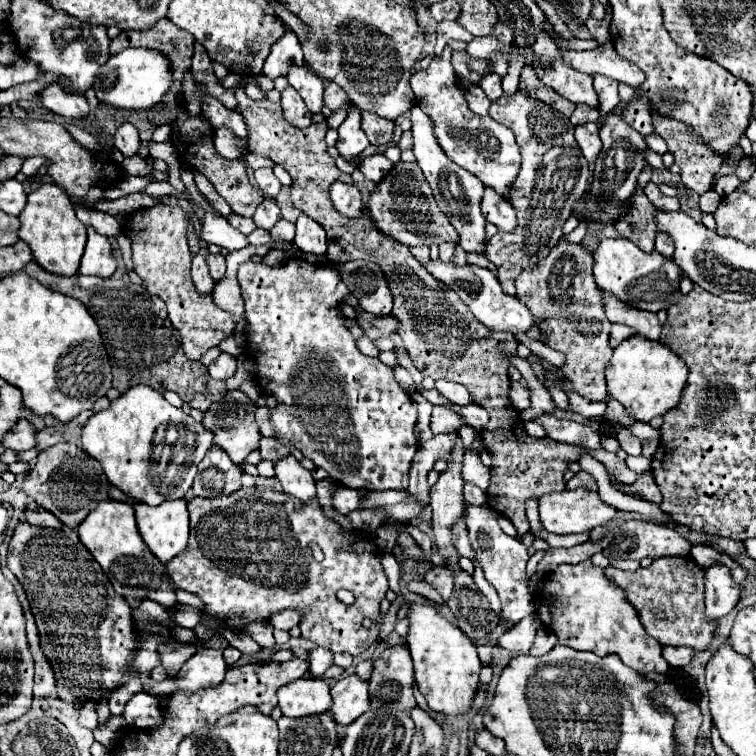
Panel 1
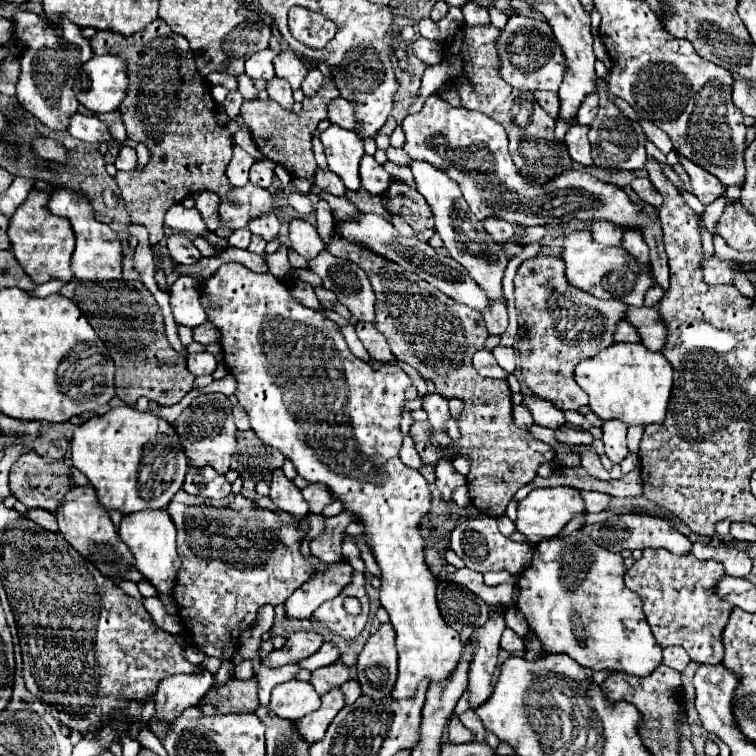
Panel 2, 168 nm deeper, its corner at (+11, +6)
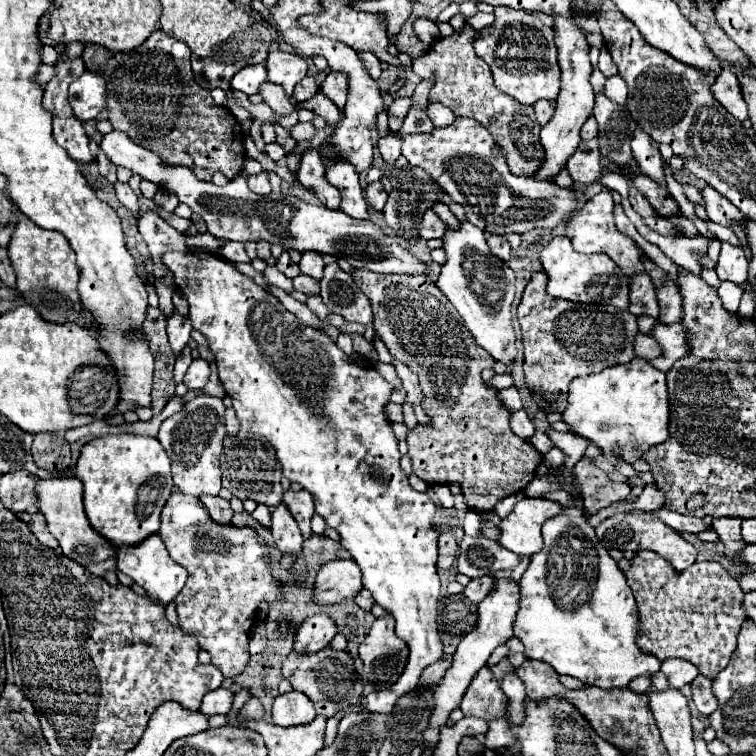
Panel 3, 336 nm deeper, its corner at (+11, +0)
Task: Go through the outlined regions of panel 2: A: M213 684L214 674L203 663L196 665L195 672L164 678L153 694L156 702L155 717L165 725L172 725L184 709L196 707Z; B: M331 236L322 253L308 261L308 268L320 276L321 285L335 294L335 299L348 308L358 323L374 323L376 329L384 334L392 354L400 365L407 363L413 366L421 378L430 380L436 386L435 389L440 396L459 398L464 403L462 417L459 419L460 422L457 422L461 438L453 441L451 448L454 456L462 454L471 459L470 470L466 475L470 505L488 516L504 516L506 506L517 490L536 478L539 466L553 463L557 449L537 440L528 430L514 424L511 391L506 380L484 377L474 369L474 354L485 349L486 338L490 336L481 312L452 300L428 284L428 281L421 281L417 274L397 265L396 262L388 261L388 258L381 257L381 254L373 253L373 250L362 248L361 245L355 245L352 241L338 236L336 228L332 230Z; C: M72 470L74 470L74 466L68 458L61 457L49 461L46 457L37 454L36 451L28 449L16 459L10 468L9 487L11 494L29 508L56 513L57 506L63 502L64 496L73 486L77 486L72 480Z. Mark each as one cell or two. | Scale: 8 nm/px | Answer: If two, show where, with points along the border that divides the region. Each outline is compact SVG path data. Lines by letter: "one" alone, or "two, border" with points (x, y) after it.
A: one
B: two, border (325, 249), (336, 256), (345, 257), (353, 261), (367, 276), (375, 294), (373, 322)
C: one

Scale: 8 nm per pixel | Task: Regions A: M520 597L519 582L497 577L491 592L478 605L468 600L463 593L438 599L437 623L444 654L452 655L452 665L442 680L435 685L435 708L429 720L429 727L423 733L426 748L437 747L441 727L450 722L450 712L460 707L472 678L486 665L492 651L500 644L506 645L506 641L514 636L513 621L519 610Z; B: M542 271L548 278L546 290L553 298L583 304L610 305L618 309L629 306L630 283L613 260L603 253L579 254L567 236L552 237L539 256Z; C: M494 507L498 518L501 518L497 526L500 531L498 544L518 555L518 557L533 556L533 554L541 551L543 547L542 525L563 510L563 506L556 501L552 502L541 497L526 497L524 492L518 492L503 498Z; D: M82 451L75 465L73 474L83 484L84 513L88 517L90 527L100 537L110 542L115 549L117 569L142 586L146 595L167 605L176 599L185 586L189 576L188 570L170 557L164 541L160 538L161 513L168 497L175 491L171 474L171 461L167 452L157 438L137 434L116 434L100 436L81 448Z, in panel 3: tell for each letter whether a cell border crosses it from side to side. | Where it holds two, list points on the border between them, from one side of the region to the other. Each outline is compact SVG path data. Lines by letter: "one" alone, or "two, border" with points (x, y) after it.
A: two, border (477, 605), (475, 625), (457, 643), (453, 655)
B: one
C: two, border (525, 497), (523, 496), (501, 520)
D: two, border (156, 533), (148, 535), (135, 545), (124, 545), (116, 551)

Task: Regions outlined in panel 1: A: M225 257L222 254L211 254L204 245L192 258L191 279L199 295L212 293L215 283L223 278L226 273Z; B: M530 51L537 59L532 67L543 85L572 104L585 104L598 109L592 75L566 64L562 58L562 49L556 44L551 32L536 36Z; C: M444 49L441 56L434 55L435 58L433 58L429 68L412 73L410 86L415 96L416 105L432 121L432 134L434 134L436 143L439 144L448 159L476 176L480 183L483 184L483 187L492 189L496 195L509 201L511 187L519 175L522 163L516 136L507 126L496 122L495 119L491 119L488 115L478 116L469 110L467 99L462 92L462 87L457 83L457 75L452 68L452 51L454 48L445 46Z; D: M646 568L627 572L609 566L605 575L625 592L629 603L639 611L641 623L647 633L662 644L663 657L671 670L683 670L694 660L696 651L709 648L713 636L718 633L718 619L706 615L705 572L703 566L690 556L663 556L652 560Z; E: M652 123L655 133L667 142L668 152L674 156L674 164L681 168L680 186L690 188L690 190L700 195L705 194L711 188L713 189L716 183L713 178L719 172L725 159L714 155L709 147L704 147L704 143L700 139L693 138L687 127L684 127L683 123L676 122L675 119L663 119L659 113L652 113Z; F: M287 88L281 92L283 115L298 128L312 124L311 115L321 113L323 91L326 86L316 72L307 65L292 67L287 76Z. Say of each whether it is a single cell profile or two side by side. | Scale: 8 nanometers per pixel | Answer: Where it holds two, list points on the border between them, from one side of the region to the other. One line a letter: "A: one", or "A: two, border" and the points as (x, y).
A: two, border (210, 253), (205, 261), (209, 275), (214, 283)
B: one
C: one
D: two, border (662, 647), (664, 645), (688, 646), (695, 651)
E: one
F: two, border (287, 85), (290, 85), (298, 93), (302, 102), (312, 113)

